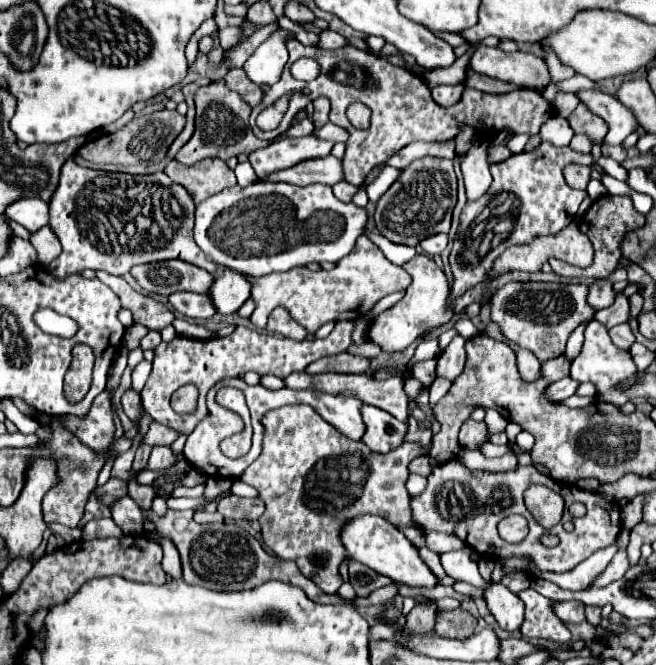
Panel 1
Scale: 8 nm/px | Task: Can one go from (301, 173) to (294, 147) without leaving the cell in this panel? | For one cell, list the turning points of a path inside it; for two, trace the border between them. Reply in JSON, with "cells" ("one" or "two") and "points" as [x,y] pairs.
{"cells":"two","points":[[265,179],[266,176],[273,175],[274,172],[294,167],[304,160],[323,158],[331,153]]}

